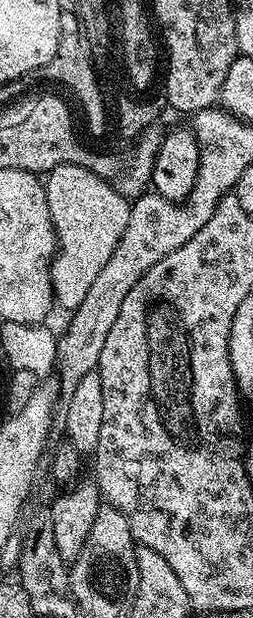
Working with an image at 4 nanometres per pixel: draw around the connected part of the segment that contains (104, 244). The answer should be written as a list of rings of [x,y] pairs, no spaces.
[[[74,163],[59,165],[49,171],[43,186],[58,245],[50,267],[54,300],[59,307],[72,311],[83,303],[92,282],[107,265],[119,238],[123,237],[132,204],[117,191],[114,184]]]

